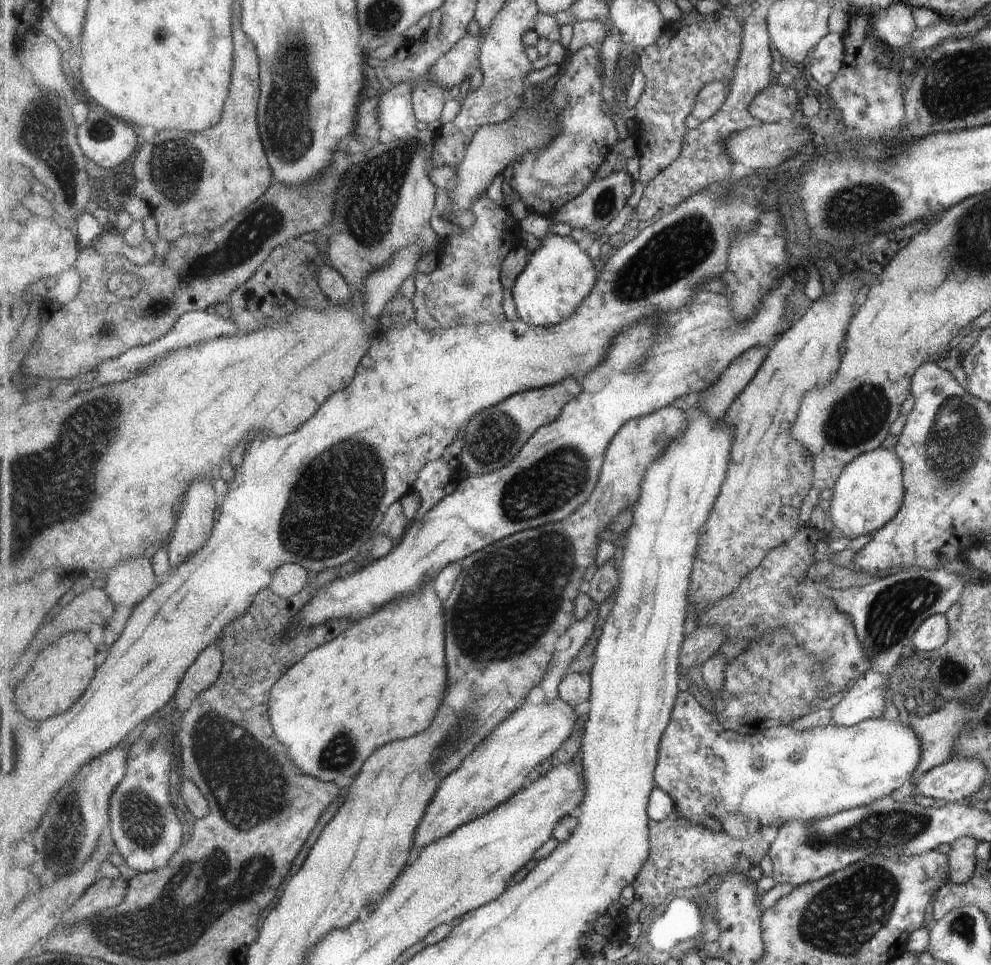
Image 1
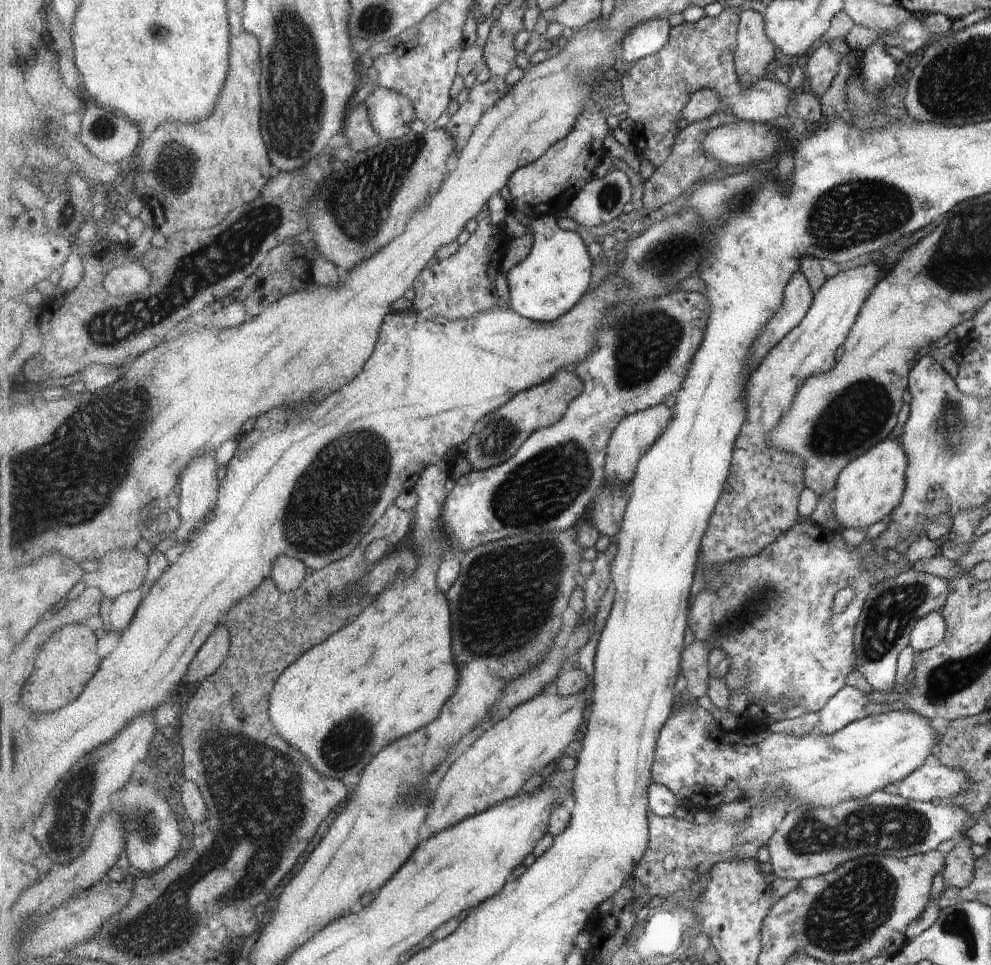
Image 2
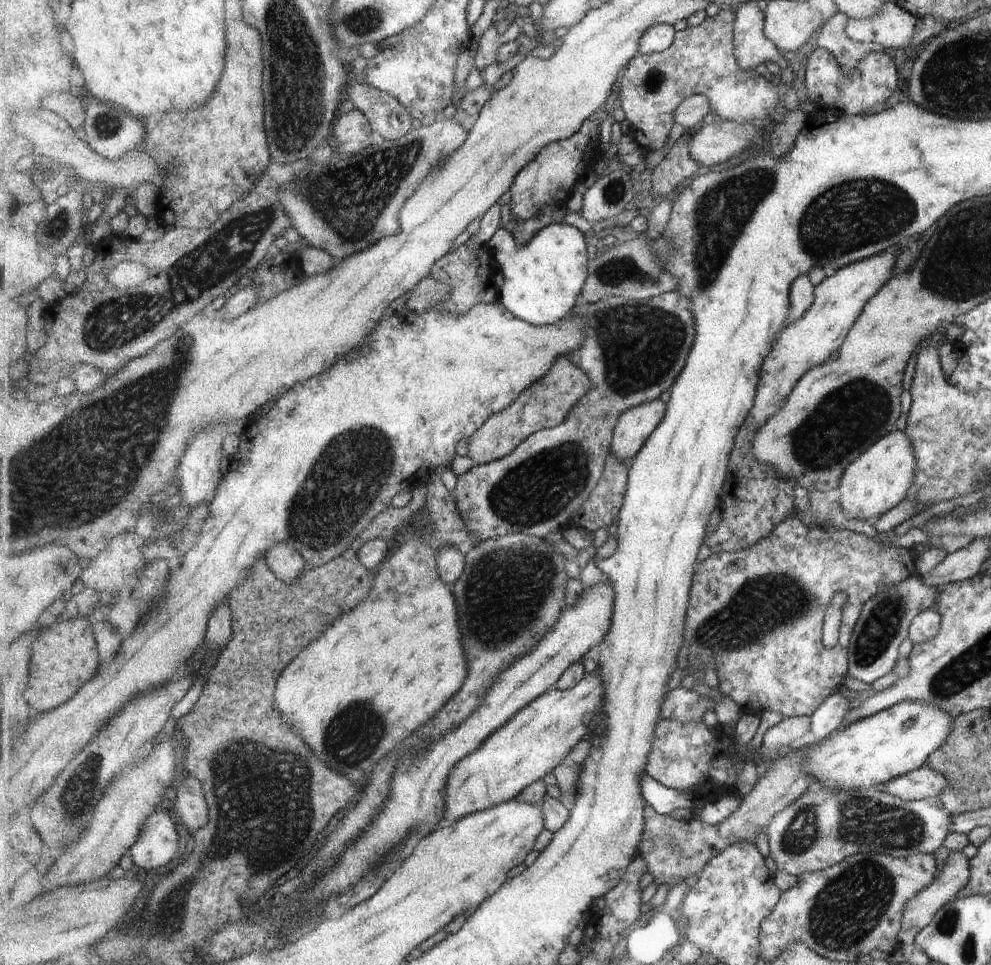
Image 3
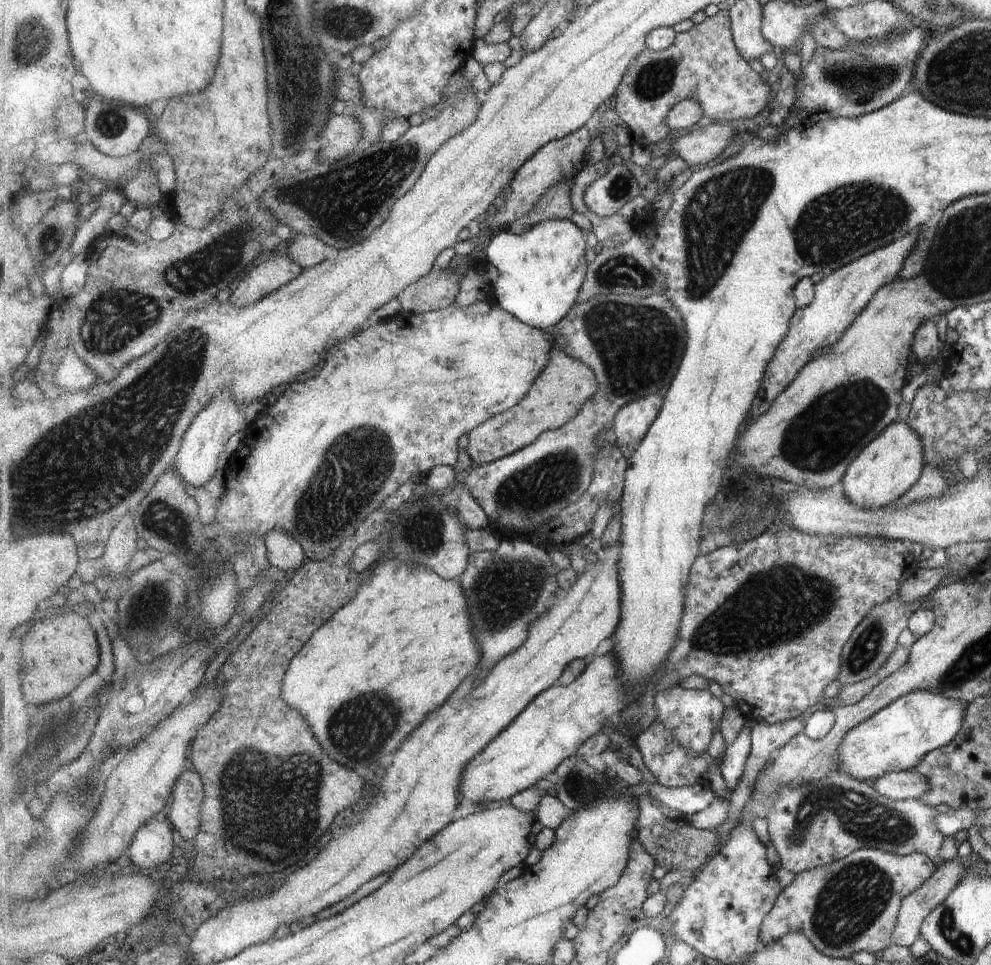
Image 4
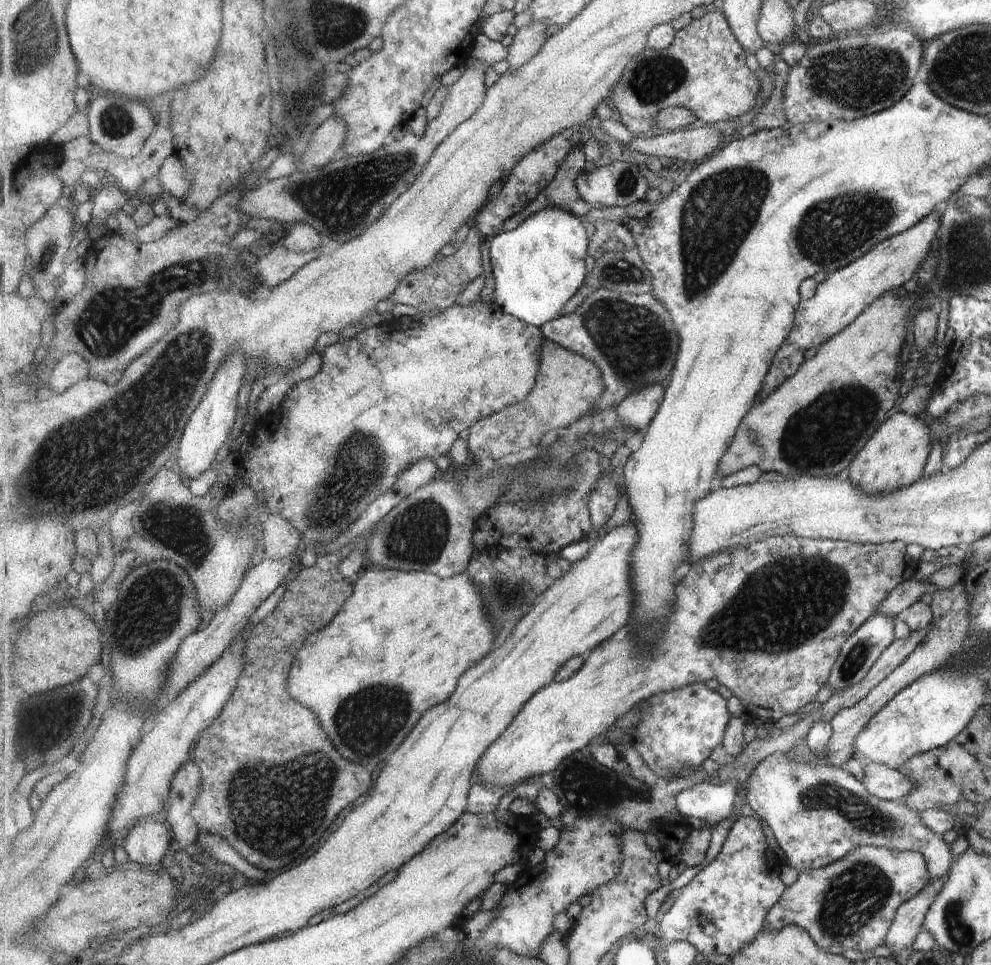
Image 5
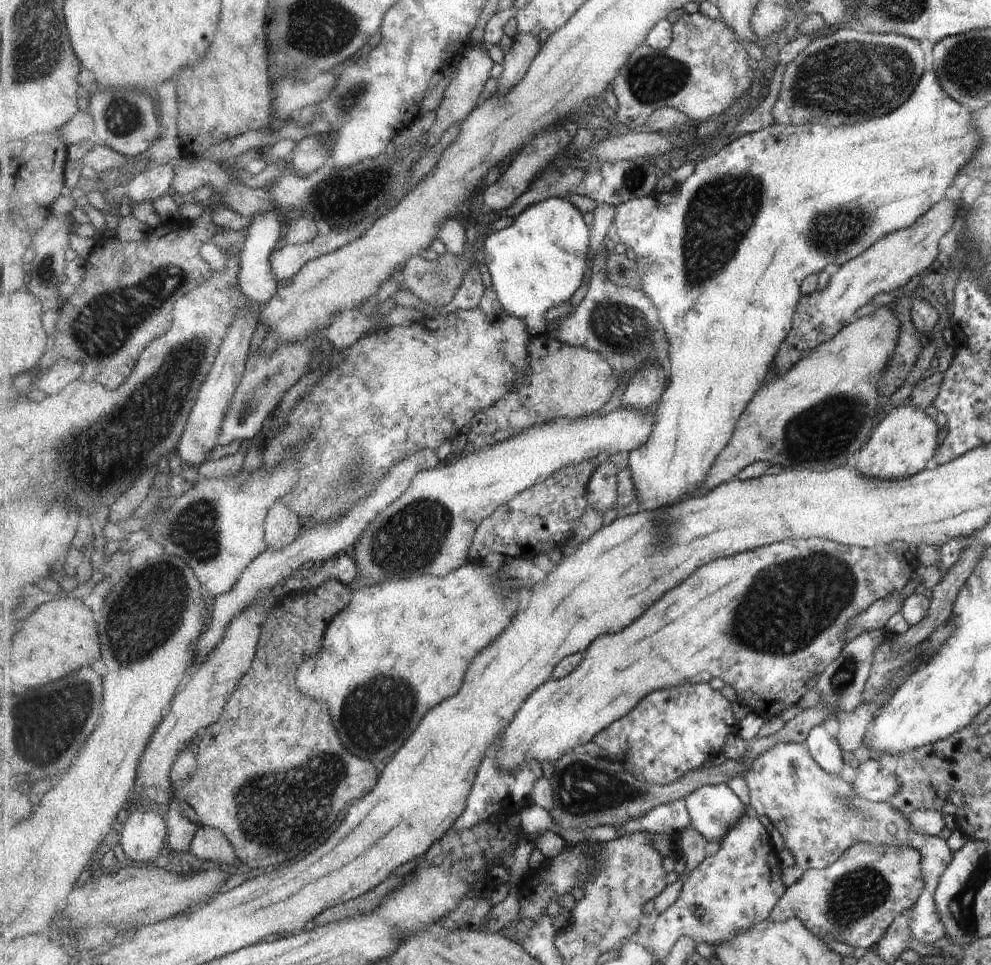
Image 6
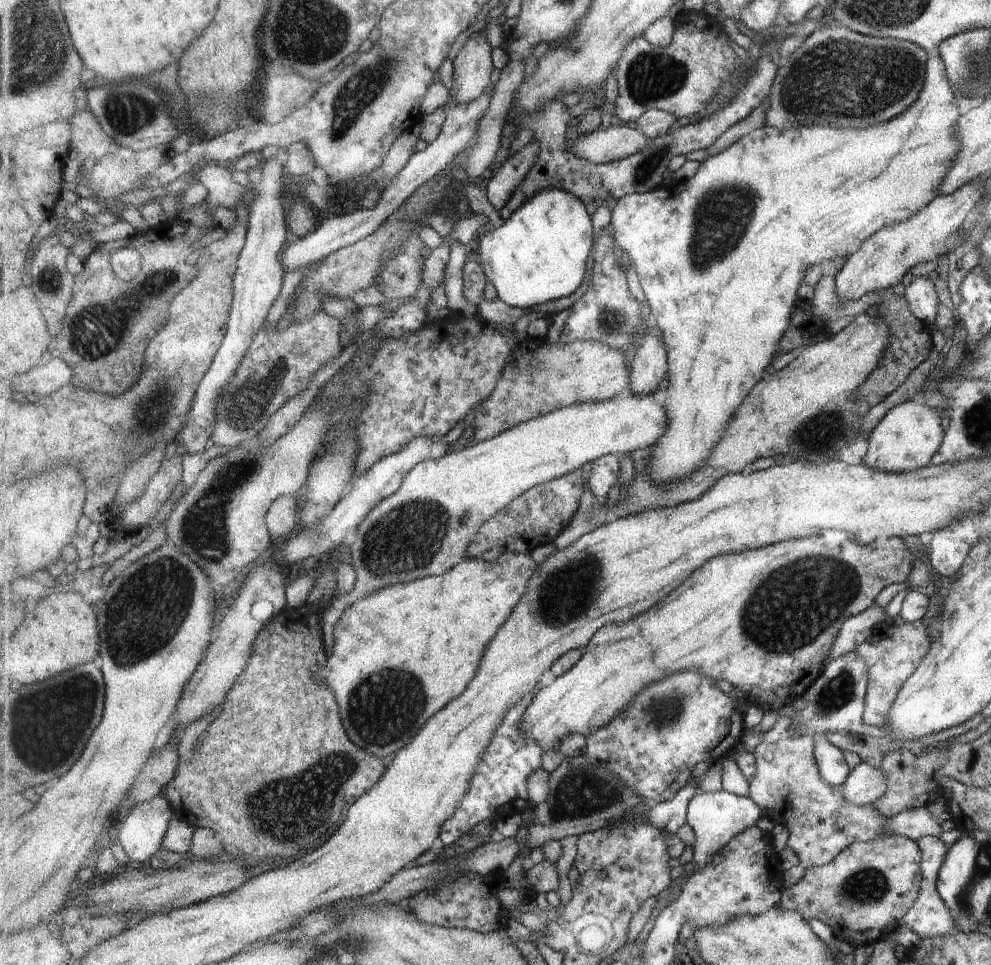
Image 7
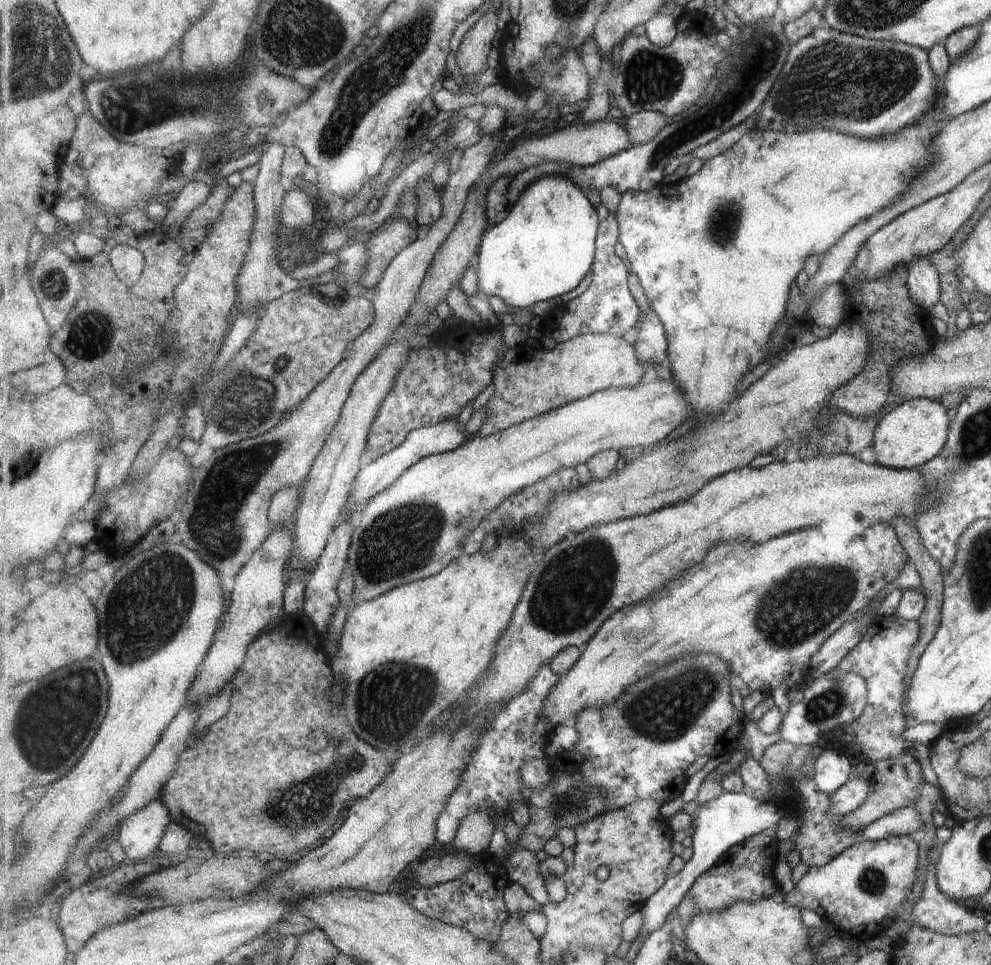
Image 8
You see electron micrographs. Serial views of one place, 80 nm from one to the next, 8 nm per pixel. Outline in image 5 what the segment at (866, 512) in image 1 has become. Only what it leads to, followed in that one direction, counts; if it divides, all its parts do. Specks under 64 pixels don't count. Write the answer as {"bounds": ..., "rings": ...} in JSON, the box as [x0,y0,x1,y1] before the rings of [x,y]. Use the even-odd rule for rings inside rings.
{"bounds":[848,408,931,496],"rings":[[[896,408],[875,429],[875,432],[858,451],[849,465],[848,478],[854,487],[870,496],[891,494],[917,481],[925,466],[931,448],[927,424],[919,416],[907,416]]]}

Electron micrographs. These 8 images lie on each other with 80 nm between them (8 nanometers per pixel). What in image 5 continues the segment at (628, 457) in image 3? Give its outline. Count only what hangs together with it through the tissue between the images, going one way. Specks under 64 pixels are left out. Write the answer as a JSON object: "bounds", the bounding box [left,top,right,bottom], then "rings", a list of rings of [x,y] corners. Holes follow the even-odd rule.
{"bounds":[617,384,666,432],"rings":[[[656,384],[635,391],[618,406],[617,424],[634,432],[645,431],[662,407],[666,385]]]}

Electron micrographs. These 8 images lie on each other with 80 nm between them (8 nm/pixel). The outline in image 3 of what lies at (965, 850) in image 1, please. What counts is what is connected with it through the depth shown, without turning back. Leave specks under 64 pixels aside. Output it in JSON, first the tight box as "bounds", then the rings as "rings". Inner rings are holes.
{"bounds":[895,851,969,948],"rings":[[[950,851],[947,859],[943,862],[943,868],[941,868],[940,874],[933,878],[921,892],[917,892],[913,898],[907,900],[901,912],[899,931],[897,932],[897,936],[895,936],[901,948],[912,945],[915,936],[921,931],[921,928],[925,928],[929,924],[933,914],[943,904],[950,902],[957,895],[957,892],[960,892],[965,887],[969,879],[967,860],[962,852]]]}

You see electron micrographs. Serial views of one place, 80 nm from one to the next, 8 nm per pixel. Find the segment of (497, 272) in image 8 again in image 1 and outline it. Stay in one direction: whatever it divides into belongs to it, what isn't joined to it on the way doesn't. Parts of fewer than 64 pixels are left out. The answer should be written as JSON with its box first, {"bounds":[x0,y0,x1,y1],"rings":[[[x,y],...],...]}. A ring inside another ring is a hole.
{"bounds":[512,213,599,326],"rings":[[[531,213],[521,222],[522,229],[539,238],[541,242],[541,246],[533,252],[527,269],[519,276],[512,291],[518,317],[523,318],[527,324],[532,326],[555,326],[555,324],[563,322],[565,318],[571,318],[577,312],[579,304],[582,304],[583,300],[586,300],[587,296],[591,295],[591,290],[598,283],[599,277],[597,277],[598,273],[595,270],[593,259],[589,257],[586,251],[581,250],[579,244],[569,236],[553,234],[551,232],[553,224],[555,224],[553,216],[548,217],[539,213]]]}

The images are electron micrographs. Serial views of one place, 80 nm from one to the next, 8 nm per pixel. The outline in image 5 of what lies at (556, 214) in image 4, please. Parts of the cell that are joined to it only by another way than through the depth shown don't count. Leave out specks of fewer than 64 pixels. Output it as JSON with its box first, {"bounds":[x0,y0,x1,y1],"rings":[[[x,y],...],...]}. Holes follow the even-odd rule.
{"bounds":[501,144,592,231],"rings":[[[583,144],[574,148],[567,155],[557,176],[541,191],[535,202],[532,202],[525,210],[510,218],[501,226],[501,231],[512,231],[519,228],[527,219],[544,211],[545,209],[563,209],[573,213],[580,219],[591,210],[592,206],[581,198],[576,180],[584,172],[587,160],[583,154]]]}

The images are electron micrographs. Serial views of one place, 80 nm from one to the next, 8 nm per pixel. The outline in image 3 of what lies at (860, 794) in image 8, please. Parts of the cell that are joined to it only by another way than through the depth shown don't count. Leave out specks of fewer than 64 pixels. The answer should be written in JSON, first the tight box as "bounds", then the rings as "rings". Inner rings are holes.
{"bounds":[881,765,947,802],"rings":[[[924,765],[908,774],[895,776],[881,785],[889,796],[903,801],[925,799],[935,802],[937,794],[947,786],[947,780],[939,772]]]}

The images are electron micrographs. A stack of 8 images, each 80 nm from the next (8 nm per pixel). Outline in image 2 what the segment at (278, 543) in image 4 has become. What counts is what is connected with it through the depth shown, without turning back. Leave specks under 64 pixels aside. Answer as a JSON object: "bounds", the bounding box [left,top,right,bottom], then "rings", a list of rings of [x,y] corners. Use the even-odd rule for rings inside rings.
{"bounds":[271,554,309,592],"rings":[[[283,554],[275,558],[271,574],[275,584],[283,592],[292,592],[305,581],[309,572],[308,567],[301,560]]]}

